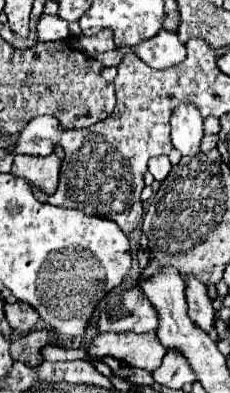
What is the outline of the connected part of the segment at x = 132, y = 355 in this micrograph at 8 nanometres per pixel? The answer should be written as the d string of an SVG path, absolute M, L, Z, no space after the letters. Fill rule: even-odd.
M98 333L92 343L88 345L88 355L90 357L114 357L130 367L140 367L140 369L148 369L148 371L156 371L162 363L166 349L160 345L156 333Z

